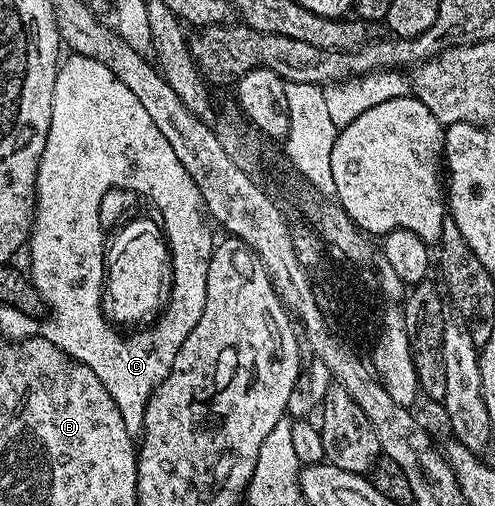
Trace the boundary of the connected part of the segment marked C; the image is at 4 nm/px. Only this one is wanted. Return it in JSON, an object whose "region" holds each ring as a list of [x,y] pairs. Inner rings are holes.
{"region":[[[79,56],[65,57],[56,71],[50,132],[36,177],[34,236],[26,243],[26,254],[28,250],[32,261],[30,283],[33,291],[41,294],[52,309],[46,337],[62,353],[90,368],[90,372],[102,380],[133,436],[143,435],[146,404],[158,384],[166,380],[178,356],[178,348],[182,348],[186,336],[194,332],[194,324],[198,324],[202,308],[206,308],[206,276],[214,249],[214,237],[207,225],[202,199],[190,172],[186,172],[178,156],[174,156],[174,148],[170,148],[166,136],[158,132],[138,96],[101,62]],[[164,178],[172,178],[172,222],[168,218],[159,222],[154,215],[144,214],[140,226],[136,222],[128,226],[132,234],[139,230],[144,233],[144,246],[116,247],[120,226],[112,222],[104,210],[144,210],[148,205],[166,201]],[[104,282],[132,282],[132,290],[112,294],[112,290],[104,290]],[[148,286],[172,290],[168,314],[160,314],[160,326],[156,326],[156,330],[148,330]]]}

